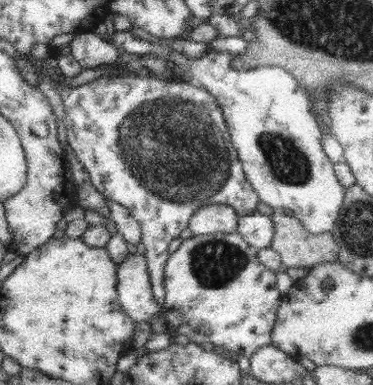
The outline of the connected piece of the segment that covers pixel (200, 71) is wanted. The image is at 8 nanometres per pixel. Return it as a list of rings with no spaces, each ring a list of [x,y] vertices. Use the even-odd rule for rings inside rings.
[[[212,49],[207,55],[198,58],[172,51],[164,59],[214,96],[223,111],[230,141],[242,162],[243,172],[257,193],[258,200],[273,210],[281,210],[298,219],[314,235],[332,231],[344,206],[345,187],[338,181],[332,160],[322,149],[324,128],[320,121],[316,121],[316,117],[312,117],[310,99],[298,84],[298,80],[284,69],[275,66],[250,70],[235,69],[230,52],[216,52]]]

